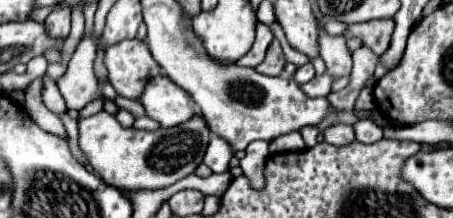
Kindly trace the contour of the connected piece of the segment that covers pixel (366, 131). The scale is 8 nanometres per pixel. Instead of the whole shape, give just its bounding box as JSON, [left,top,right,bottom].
[354,119,382,143]

